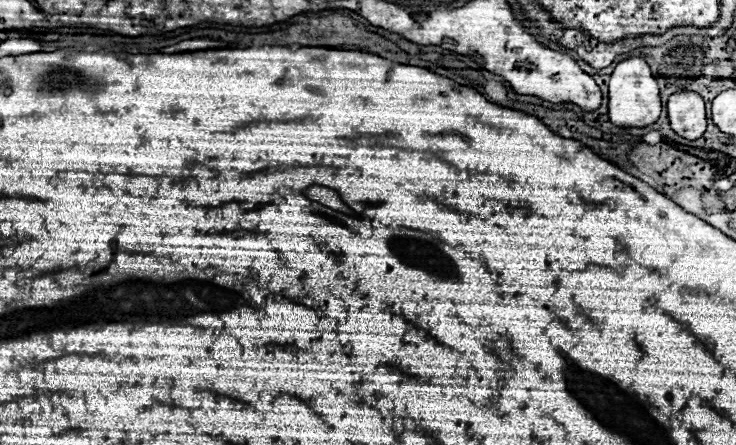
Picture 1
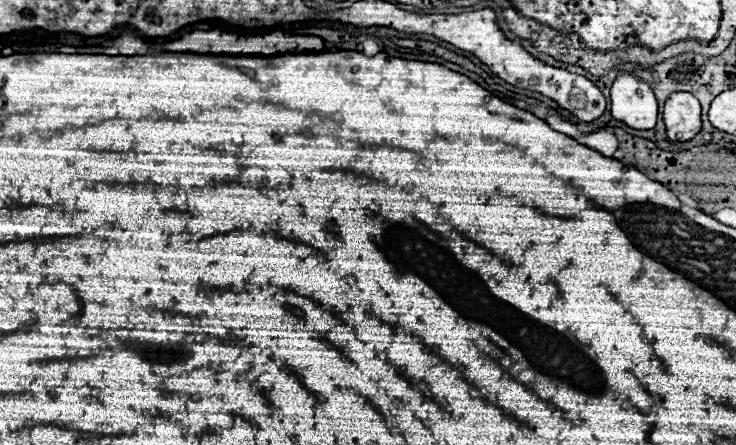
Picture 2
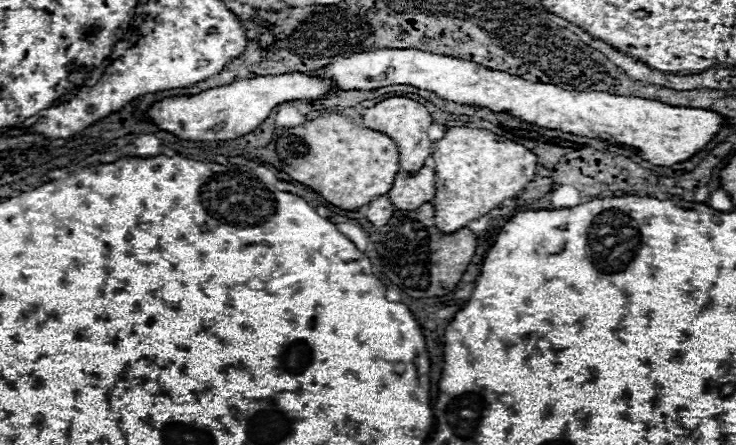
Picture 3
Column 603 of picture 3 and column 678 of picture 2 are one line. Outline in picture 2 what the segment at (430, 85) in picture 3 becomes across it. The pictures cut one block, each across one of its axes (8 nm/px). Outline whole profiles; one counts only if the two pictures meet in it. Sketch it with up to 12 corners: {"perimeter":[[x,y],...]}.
{"perimeter":[[672,92],[664,106],[670,140],[700,132],[700,102]]}

